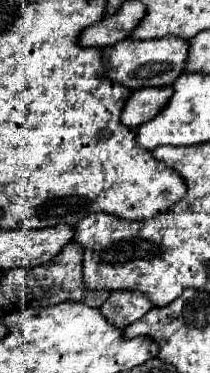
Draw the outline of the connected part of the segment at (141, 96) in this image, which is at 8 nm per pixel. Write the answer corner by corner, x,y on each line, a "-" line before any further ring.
173,86
141,88
133,92
133,96
125,102
121,122
131,128
137,128
143,122
149,122
153,116
161,112
161,108
169,102
171,96
173,96

